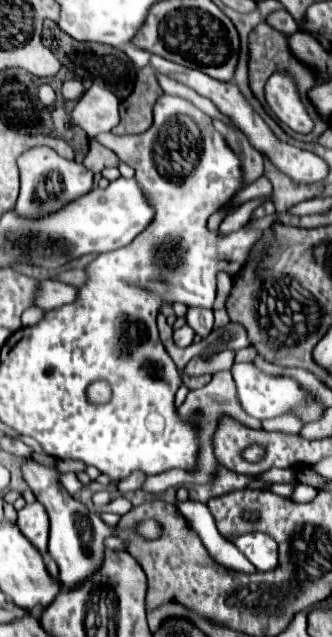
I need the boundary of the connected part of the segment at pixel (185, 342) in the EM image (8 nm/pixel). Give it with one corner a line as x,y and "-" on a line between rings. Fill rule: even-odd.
187,324
173,332
173,340
175,340
175,344
177,344
177,346
181,346
181,348
189,346
189,344
193,342
193,336
195,336
195,332
193,332
193,330
191,330
191,326
187,326

